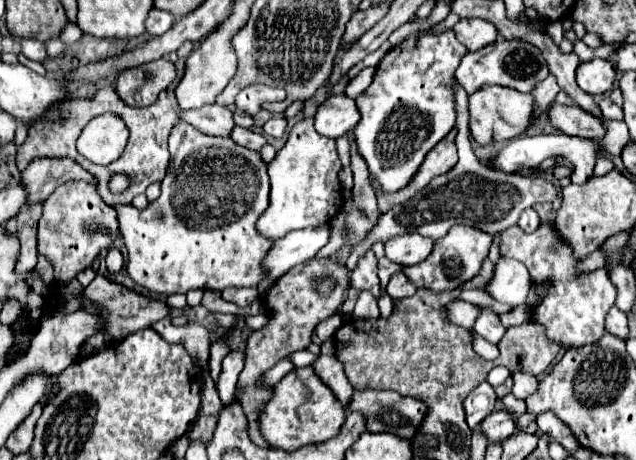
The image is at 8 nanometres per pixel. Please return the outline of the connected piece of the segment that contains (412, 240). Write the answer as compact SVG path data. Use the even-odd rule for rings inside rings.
M410 233L410 235L402 235L402 237L392 237L384 245L384 249L386 249L386 257L392 263L416 265L430 255L432 245L434 245L434 241L430 237Z

